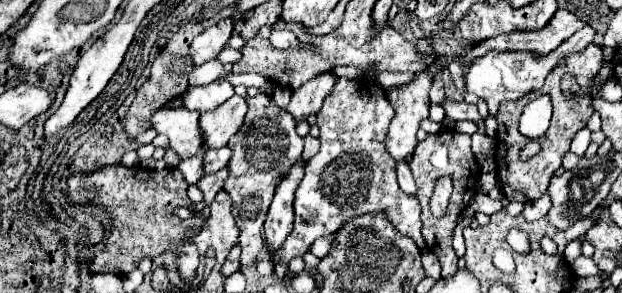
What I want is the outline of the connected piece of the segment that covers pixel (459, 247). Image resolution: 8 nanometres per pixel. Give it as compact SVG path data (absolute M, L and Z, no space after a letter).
M465 218L454 229L454 235L452 240L453 248L458 257L462 257L465 254L465 242L463 238L463 229L471 224L472 218Z

